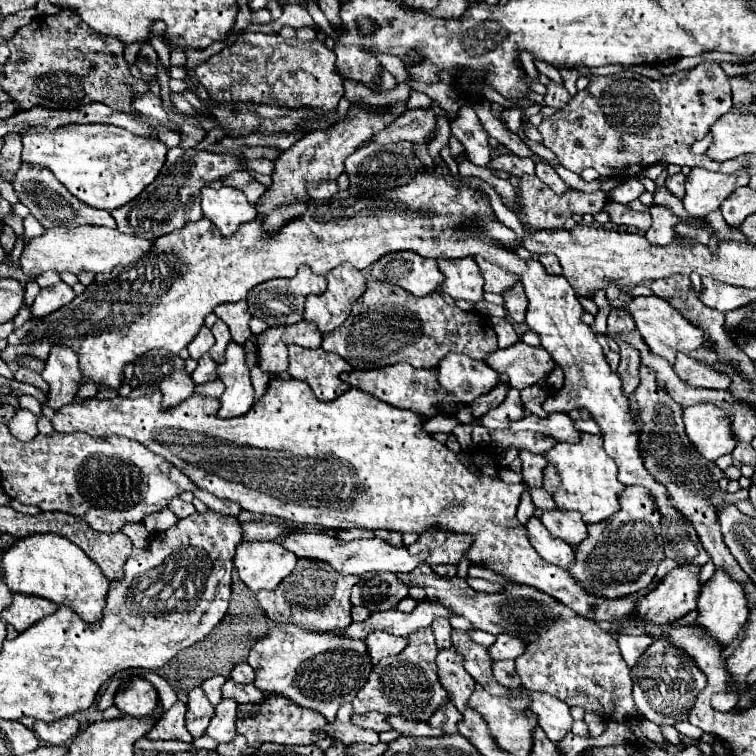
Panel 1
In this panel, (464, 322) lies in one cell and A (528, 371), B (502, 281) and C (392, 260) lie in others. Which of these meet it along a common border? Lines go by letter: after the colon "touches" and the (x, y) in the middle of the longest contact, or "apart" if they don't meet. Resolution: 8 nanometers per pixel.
A: touches (489, 352)
B: apart
C: touches (403, 287)

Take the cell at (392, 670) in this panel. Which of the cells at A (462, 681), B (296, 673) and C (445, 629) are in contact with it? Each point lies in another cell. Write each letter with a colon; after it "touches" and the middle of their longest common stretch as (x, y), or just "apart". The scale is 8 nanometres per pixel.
A: touches (439, 678)
B: touches (363, 684)
C: touches (434, 638)

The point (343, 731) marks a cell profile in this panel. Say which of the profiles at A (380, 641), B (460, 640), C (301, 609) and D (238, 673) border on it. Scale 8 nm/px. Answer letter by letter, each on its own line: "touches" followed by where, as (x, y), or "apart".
A: apart
B: apart
C: apart
D: apart

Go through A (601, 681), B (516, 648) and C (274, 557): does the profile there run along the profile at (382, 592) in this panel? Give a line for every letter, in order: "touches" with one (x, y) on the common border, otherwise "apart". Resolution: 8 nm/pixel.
A: touches (401, 580)
B: apart
C: apart

